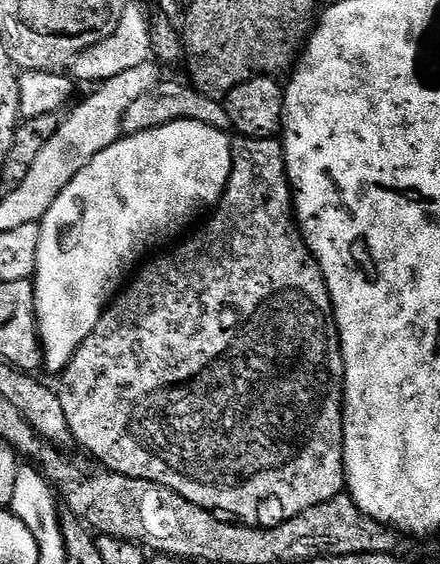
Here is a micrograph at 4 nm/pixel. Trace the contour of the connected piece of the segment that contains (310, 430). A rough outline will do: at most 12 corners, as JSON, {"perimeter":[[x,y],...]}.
{"perimeter":[[283,142],[61,374],[107,469],[273,527],[347,488]]}

